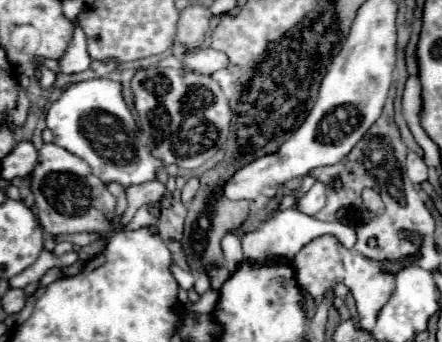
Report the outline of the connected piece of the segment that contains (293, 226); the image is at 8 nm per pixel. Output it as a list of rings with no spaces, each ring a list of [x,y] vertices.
[[[285,209],[285,211],[279,211],[277,215],[273,215],[269,221],[265,221],[259,229],[243,235],[243,239],[241,239],[243,255],[245,255],[245,259],[257,261],[257,263],[271,263],[271,261],[289,263],[303,249],[303,245],[307,245],[309,241],[313,241],[315,237],[321,237],[325,233],[333,233],[335,237],[339,237],[347,249],[353,249],[353,245],[357,241],[353,227],[347,227],[343,223],[323,223],[305,213],[297,213],[297,209]]]

